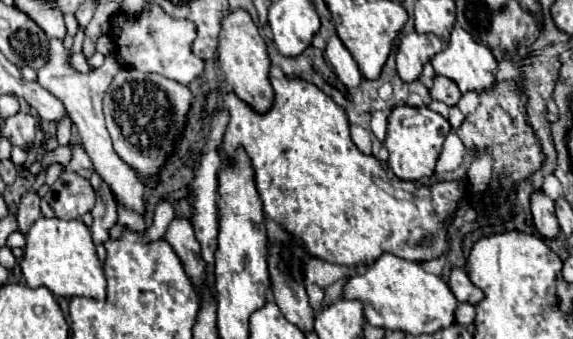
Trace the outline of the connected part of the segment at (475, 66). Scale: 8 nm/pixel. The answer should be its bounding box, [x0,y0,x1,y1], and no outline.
[432,24,498,92]

